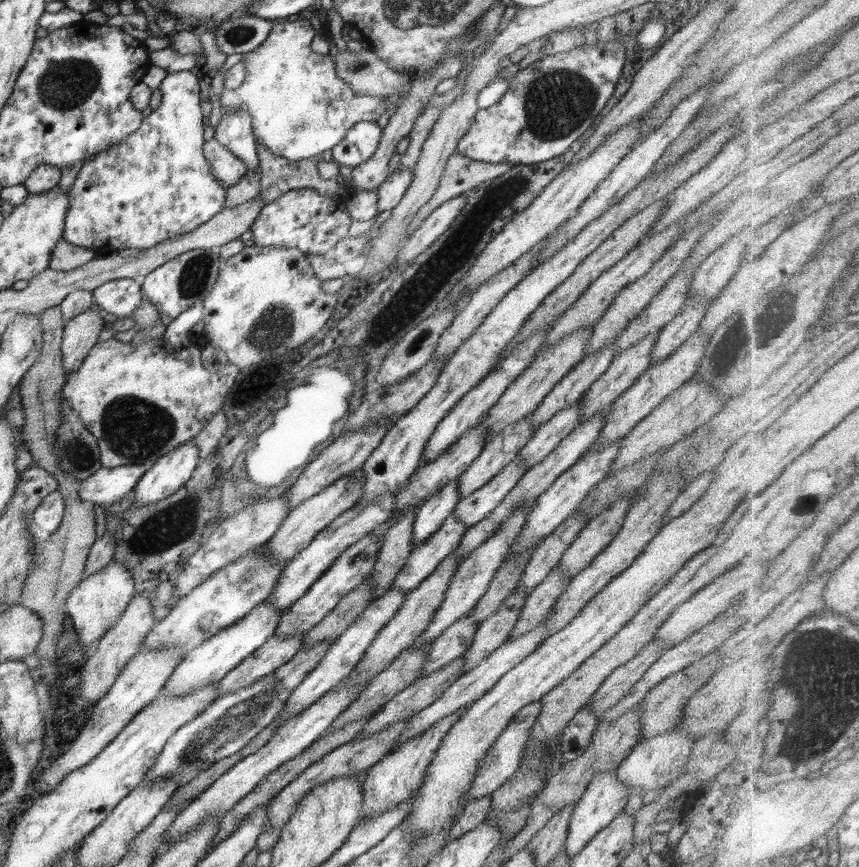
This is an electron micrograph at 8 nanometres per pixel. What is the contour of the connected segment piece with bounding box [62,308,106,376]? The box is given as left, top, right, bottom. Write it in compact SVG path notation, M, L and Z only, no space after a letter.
M92 309L82 311L65 323L62 342L62 366L66 373L80 368L90 350L100 341L104 320Z

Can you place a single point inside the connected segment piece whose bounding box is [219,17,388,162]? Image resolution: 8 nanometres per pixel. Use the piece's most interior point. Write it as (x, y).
(299, 106)

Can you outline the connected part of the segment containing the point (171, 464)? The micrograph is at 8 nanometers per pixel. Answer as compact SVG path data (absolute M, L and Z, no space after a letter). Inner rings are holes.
M194 439L161 456L136 483L134 506L148 506L168 499L192 476L200 459Z

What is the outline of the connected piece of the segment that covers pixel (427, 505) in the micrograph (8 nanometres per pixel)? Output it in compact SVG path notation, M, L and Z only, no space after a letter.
M453 480L420 505L412 523L413 544L420 544L430 538L453 514L460 500L457 480Z

